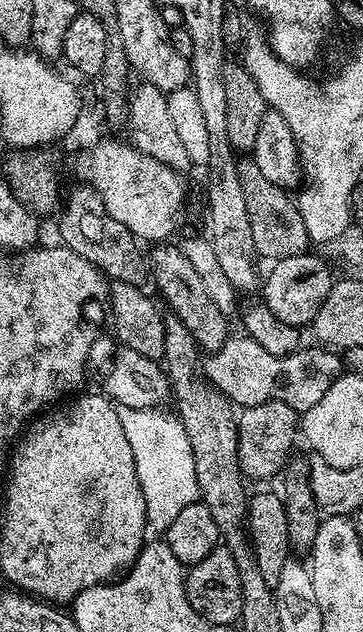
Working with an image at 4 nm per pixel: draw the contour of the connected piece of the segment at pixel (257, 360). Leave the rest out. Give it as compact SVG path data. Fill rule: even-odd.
M246 334L234 335L225 341L218 352L206 355L203 360L203 376L213 387L242 409L278 400L303 414L327 394L327 390L343 372L343 360L336 351L325 346L302 347L289 356L276 357L267 354L262 346Z

